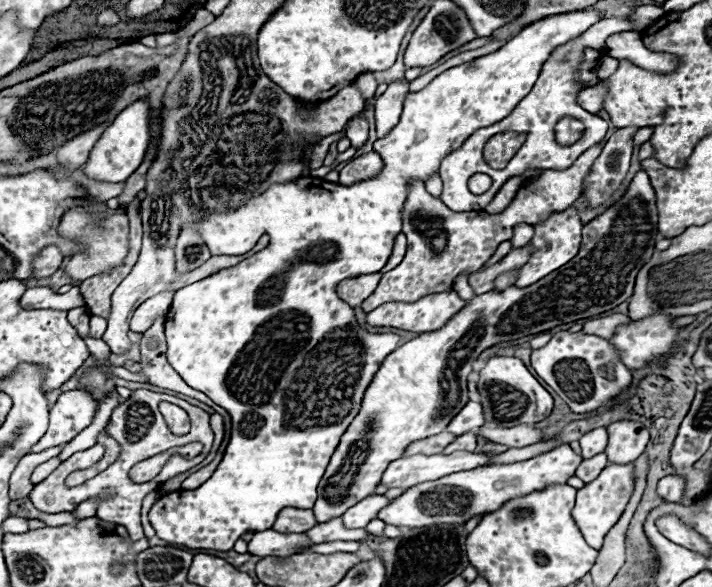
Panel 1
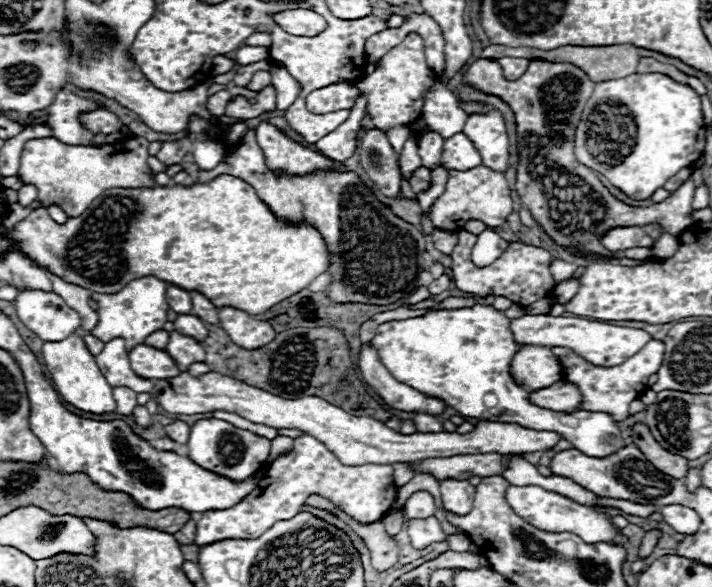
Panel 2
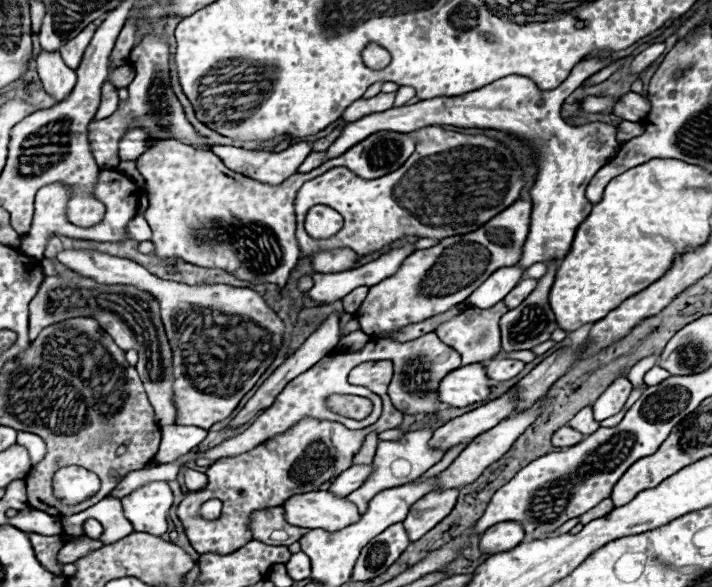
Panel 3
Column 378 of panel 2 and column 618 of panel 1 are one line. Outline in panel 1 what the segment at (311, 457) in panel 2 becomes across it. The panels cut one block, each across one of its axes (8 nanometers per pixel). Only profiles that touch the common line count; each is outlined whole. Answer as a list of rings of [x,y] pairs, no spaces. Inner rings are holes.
[[[608,464],[596,480],[588,482],[582,490],[578,490],[576,506],[572,510],[572,516],[574,516],[576,526],[582,532],[584,540],[592,548],[596,548],[596,550],[602,548],[604,536],[618,522],[618,518],[622,516],[632,490],[634,490],[634,464]]]

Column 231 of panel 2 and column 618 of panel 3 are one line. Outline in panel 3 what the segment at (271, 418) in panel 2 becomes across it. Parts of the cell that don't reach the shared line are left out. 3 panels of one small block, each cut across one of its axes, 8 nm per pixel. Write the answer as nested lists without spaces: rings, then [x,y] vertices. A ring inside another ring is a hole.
[[[622,376],[622,378],[616,378],[606,390],[604,394],[600,394],[600,398],[594,402],[594,418],[598,422],[618,414],[622,410],[622,406],[626,404],[628,400],[628,394],[632,390],[632,384]]]

